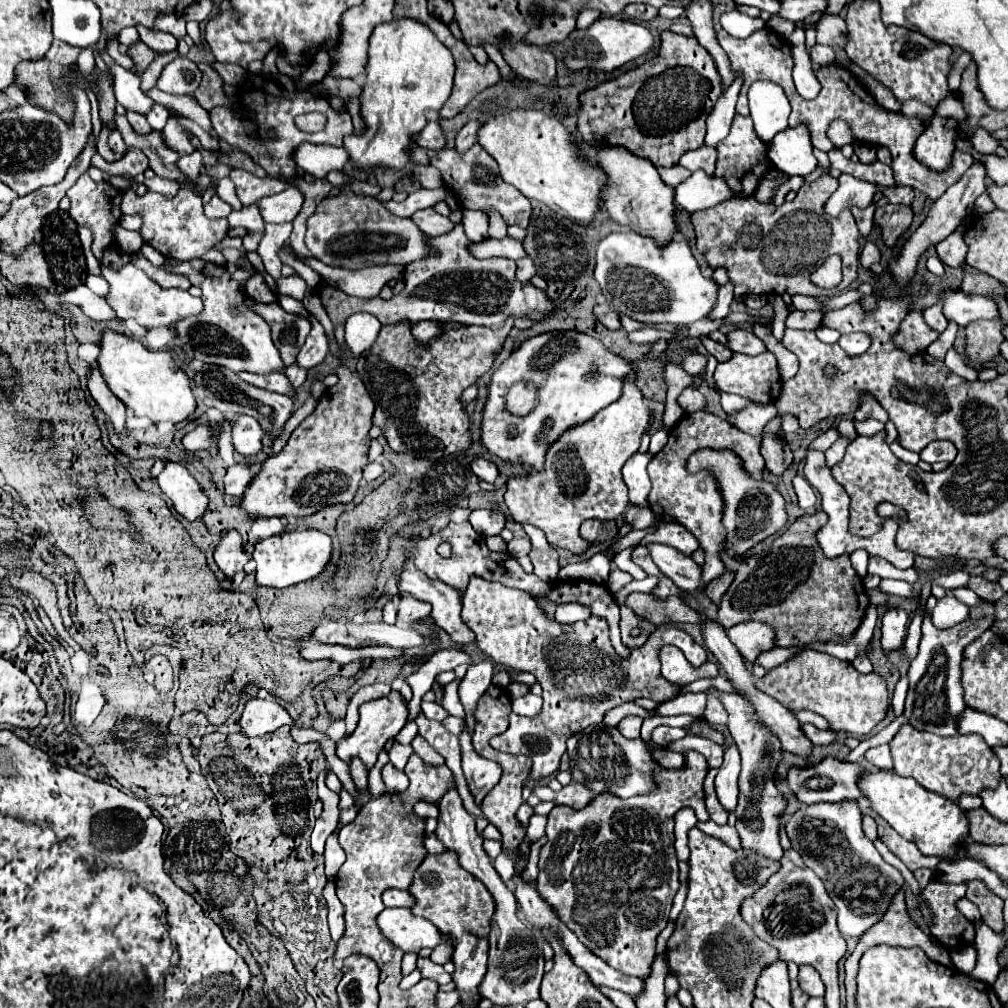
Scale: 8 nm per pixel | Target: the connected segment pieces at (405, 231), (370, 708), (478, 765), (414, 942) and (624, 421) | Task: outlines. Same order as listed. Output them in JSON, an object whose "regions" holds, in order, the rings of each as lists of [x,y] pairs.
{"regions":[[[[342,190],[338,196],[328,196],[318,204],[314,216],[308,218],[306,246],[320,262],[350,270],[384,264],[406,266],[432,252],[412,220],[394,216],[376,198],[354,194],[352,190]]],[[[397,678],[391,684],[391,692],[384,698],[378,698],[378,700],[370,700],[370,702],[364,702],[360,706],[360,720],[358,720],[358,726],[356,730],[348,736],[348,738],[342,738],[338,742],[338,748],[336,748],[336,756],[344,762],[348,762],[350,758],[360,758],[366,766],[374,766],[376,764],[376,756],[378,752],[384,748],[386,740],[388,738],[394,738],[400,728],[406,724],[408,717],[408,710],[401,701],[400,688],[403,685],[404,680]]],[[[464,720],[462,734],[460,734],[460,754],[462,754],[462,770],[468,780],[470,792],[474,796],[476,804],[480,804],[482,798],[488,794],[488,790],[492,790],[500,782],[502,768],[498,762],[486,760],[474,750],[466,720]]],[[[386,908],[378,926],[382,934],[404,952],[420,952],[422,948],[434,948],[442,942],[440,930],[426,918],[414,916],[410,908]]],[[[626,378],[622,396],[612,402],[610,406],[602,408],[592,420],[568,428],[552,446],[548,446],[546,462],[542,470],[530,470],[524,476],[514,476],[508,480],[508,490],[504,494],[504,500],[508,504],[510,516],[514,522],[530,522],[536,528],[544,530],[548,542],[556,548],[566,548],[576,556],[582,556],[588,552],[590,544],[580,536],[580,524],[584,520],[616,520],[624,514],[628,502],[628,486],[624,486],[622,480],[622,466],[624,462],[638,452],[640,438],[648,432],[650,426],[650,410],[644,402],[644,396],[640,388],[636,386],[636,380]]]]}

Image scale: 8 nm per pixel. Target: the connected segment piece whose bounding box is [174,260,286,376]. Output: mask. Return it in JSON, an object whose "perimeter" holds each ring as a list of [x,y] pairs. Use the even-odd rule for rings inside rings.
{"perimeter":[[[188,260],[188,262],[176,262],[174,272],[188,276],[194,286],[202,288],[202,302],[204,302],[202,314],[184,318],[184,322],[176,324],[176,330],[178,330],[178,338],[174,340],[176,346],[180,346],[190,358],[224,366],[236,374],[242,370],[260,374],[260,376],[268,376],[272,372],[282,372],[282,374],[286,372],[280,352],[276,350],[270,338],[270,326],[262,318],[256,318],[256,314],[248,314],[248,310],[240,306],[240,294],[238,294],[240,282],[232,280],[226,268],[214,262]],[[236,304],[240,308],[238,316],[230,312],[232,306]]]}

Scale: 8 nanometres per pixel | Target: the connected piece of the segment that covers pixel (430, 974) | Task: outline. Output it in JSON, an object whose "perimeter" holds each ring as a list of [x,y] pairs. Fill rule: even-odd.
{"perimeter":[[[418,958],[418,970],[422,972],[424,978],[436,980],[438,984],[448,984],[448,982],[452,982],[452,976],[450,976],[440,964],[434,964],[430,958]]]}

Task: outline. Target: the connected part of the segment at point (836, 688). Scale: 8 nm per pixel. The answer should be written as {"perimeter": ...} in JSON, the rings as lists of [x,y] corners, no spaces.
{"perimeter":[[[806,650],[786,660],[784,664],[768,670],[764,678],[754,680],[754,684],[788,710],[812,710],[828,720],[830,730],[846,730],[856,738],[870,734],[870,730],[882,722],[890,710],[888,686],[880,674],[860,674],[850,662],[816,650]]]}

